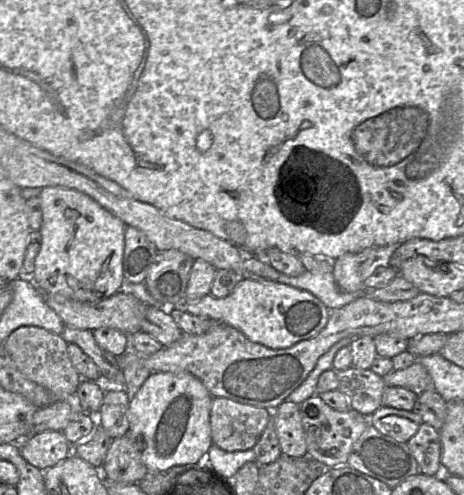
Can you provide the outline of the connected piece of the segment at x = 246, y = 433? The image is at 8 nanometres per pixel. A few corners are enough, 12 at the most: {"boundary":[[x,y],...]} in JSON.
{"boundary":[[214,397],[212,443],[253,449],[272,411]]}

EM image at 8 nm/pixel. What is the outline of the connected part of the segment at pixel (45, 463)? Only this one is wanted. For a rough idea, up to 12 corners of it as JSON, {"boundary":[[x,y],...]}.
{"boundary":[[62,431],[19,442],[21,455],[42,471],[73,453]]}

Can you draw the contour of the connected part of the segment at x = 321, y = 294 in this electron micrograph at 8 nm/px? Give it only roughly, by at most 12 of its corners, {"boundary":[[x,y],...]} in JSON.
{"boundary":[[332,272],[297,277],[277,282],[310,292],[329,310],[361,295],[340,290]]}

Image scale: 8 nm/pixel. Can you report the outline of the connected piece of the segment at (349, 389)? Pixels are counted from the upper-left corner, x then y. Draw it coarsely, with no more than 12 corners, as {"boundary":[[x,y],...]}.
{"boundary":[[369,369],[336,371],[351,408],[369,416],[382,406],[386,384]]}

